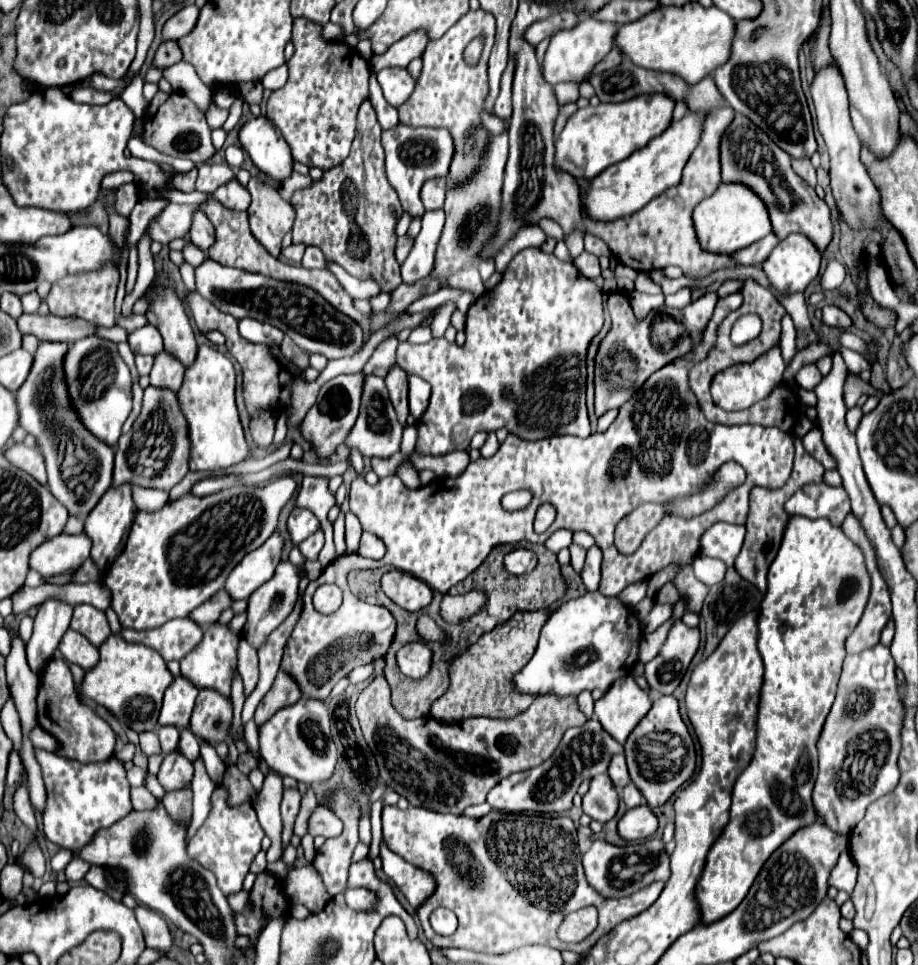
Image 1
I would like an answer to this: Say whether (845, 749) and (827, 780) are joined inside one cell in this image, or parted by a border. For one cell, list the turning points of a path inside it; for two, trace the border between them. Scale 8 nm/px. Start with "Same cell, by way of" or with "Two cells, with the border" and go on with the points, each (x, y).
Same cell, by way of (837, 764)

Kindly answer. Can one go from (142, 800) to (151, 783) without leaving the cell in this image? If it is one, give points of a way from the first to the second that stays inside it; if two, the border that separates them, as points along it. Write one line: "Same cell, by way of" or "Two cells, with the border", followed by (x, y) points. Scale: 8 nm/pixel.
Two cells, with the border (144, 785), (149, 790), (150, 794), (152, 794), (154, 798), (157, 798), (160, 801)

